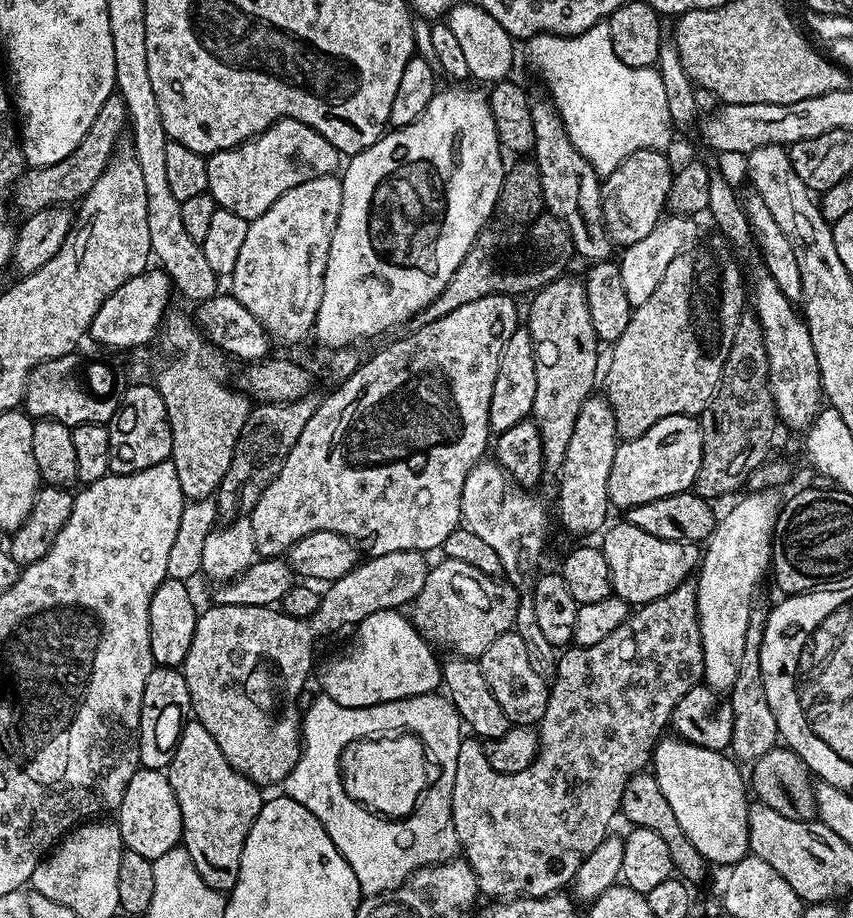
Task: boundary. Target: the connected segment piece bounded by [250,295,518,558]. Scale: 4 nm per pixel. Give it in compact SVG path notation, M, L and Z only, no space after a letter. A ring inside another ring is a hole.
M487 296L474 302L466 302L466 306L458 306L446 318L438 318L426 326L409 331L409 336L393 342L389 348L376 352L365 359L359 368L354 370L345 380L339 381L338 386L325 400L321 399L314 410L314 418L306 422L302 434L298 434L298 442L294 442L294 450L286 458L282 470L278 470L278 478L266 486L262 498L254 506L250 514L254 526L254 546L257 553L264 558L280 558L287 553L298 538L306 534L314 534L318 530L330 530L358 542L361 553L369 557L390 554L394 550L410 550L411 552L431 553L431 548L443 549L446 538L455 528L461 527L462 517L462 486L466 482L466 474L481 460L485 459L490 448L490 429L488 415L490 414L490 398L494 394L494 382L498 378L498 366L504 353L506 342L510 342L510 334L518 327L516 321L517 301L511 296Z

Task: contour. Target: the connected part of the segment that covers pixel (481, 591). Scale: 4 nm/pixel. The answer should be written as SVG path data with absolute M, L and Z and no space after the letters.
M447 558L441 561L429 567L426 586L410 605L412 625L437 649L448 648L444 650L457 656L478 658L494 638L513 631L520 593L514 585L482 574L482 570L466 566L466 562Z

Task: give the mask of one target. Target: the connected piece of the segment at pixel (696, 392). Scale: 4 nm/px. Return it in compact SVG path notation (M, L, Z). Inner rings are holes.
M719 234L713 237L705 244L704 241L697 243L696 247L678 254L678 258L666 266L658 290L654 290L642 306L632 309L630 323L622 338L611 345L612 361L608 364L608 377L605 380L603 377L602 384L608 387L606 399L614 412L616 435L621 441L646 434L646 430L662 418L699 417L716 392L730 354L730 342L734 342L734 330L738 330L740 316L746 310L746 280L744 284L741 261L732 245Z

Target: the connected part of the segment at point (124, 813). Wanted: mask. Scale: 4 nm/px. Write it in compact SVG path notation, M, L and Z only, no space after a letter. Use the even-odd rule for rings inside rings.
M137 768L134 778L130 778L126 786L126 794L122 794L118 815L125 849L142 854L142 858L157 860L166 854L166 850L181 843L182 814L178 810L178 798L174 798L168 777L159 768Z

